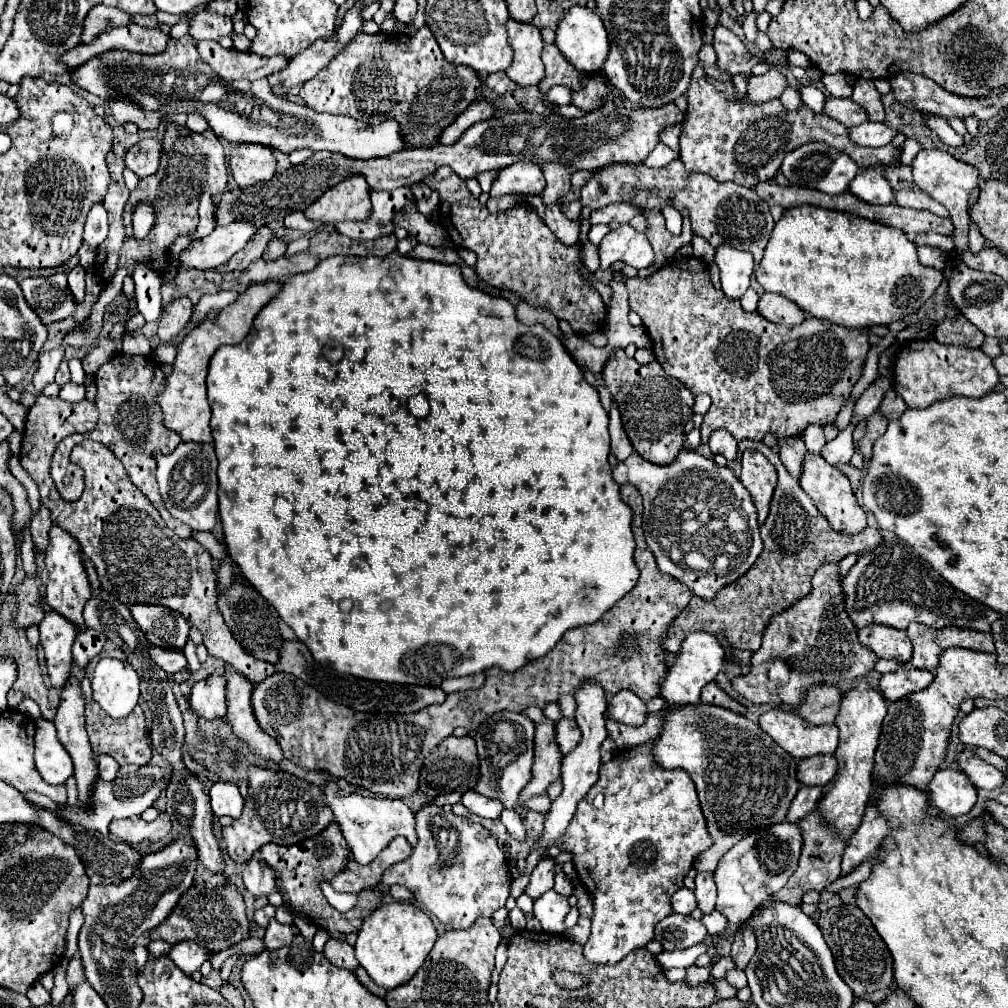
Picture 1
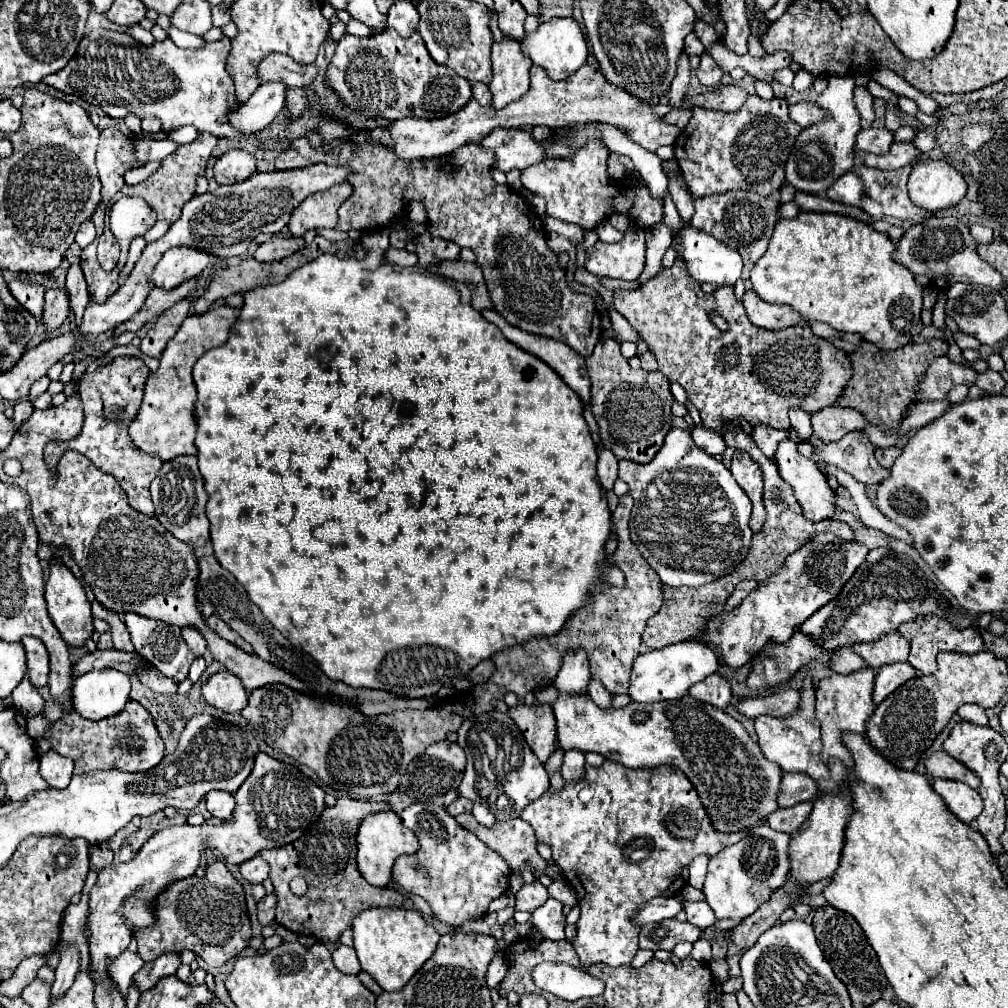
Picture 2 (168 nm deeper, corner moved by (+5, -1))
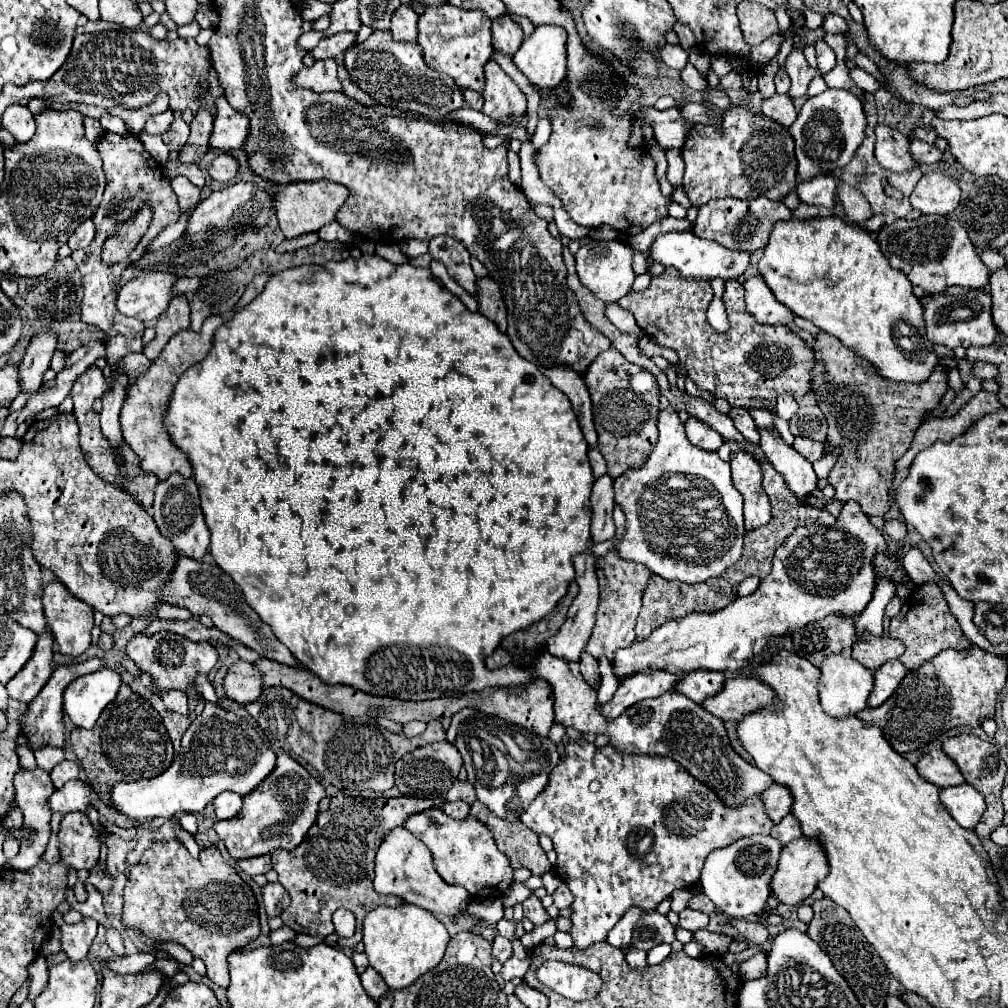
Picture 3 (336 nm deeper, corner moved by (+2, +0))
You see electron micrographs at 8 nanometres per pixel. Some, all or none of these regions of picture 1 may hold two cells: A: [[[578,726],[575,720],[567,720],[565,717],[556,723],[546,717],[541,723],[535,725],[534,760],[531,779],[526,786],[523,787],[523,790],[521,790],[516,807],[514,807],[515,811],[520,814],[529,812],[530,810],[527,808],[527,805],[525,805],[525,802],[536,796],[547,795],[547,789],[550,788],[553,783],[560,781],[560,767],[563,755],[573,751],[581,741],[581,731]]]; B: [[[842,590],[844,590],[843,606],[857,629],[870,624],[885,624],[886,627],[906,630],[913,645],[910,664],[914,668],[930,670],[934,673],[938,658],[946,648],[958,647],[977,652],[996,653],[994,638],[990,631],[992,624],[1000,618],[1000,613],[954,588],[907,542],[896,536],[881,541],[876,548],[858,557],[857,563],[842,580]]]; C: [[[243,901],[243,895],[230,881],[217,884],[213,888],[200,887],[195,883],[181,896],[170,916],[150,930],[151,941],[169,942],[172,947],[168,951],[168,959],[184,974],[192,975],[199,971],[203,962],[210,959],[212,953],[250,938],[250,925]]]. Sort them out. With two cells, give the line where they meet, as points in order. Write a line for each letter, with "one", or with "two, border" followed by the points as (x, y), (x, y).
A: two, border (555, 723), (554, 739), (562, 755)
B: two, border (906, 629), (911, 623), (920, 622), (937, 628), (955, 626), (989, 632)
C: two, border (172, 945), (184, 939), (191, 939), (207, 947), (212, 952)

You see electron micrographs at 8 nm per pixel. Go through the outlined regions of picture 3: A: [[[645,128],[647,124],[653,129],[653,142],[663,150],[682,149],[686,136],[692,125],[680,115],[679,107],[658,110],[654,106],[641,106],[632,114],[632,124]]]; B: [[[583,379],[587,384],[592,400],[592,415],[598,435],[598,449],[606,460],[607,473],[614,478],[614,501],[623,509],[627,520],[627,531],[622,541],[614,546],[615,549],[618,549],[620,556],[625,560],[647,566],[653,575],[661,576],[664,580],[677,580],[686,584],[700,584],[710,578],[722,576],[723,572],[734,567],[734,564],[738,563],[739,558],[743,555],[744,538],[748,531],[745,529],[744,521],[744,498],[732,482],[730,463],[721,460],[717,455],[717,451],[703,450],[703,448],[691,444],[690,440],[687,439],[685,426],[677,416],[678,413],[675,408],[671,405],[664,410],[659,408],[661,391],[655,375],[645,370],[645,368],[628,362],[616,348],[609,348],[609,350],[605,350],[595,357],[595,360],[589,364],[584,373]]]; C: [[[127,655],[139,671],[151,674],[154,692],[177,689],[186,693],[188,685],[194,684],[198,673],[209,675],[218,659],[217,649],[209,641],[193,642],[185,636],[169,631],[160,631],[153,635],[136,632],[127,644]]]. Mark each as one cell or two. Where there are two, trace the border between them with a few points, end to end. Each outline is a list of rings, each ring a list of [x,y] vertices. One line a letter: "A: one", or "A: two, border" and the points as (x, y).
A: one
B: two, border (661, 409), (657, 418), (656, 443), (645, 461), (638, 467), (623, 471), (614, 479)
C: one

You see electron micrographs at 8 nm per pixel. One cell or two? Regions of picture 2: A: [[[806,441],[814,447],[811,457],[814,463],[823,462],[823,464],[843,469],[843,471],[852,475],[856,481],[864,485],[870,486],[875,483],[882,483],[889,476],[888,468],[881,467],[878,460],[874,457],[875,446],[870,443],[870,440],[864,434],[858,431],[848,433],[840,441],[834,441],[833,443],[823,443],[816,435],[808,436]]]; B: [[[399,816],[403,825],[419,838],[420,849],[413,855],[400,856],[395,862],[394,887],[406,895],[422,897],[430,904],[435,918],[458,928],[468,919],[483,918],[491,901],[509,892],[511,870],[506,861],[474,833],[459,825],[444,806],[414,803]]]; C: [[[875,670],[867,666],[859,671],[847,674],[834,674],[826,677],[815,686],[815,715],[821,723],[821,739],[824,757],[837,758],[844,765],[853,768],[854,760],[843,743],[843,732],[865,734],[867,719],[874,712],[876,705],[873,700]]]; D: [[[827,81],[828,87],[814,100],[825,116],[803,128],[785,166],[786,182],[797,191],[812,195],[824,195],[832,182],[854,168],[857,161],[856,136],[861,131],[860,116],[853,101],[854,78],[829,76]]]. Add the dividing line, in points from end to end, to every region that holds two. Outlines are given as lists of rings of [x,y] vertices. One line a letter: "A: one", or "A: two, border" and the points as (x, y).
A: one
B: one
C: one
D: one

